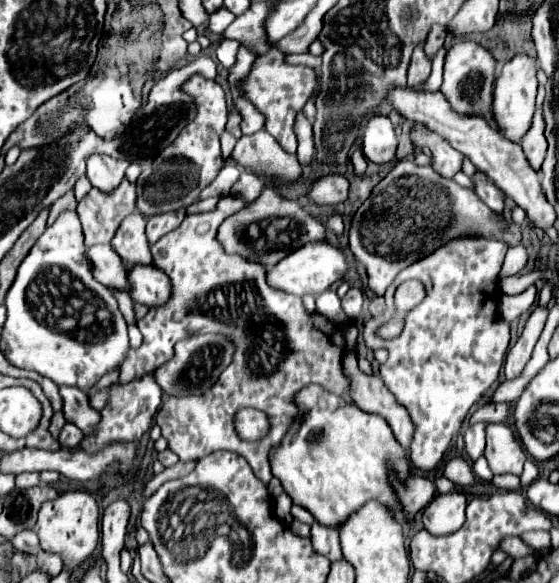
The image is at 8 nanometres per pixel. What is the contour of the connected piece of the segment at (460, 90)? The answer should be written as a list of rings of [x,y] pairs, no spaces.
[[[458,41],[446,53],[444,83],[442,83],[440,91],[446,95],[446,99],[452,103],[452,107],[458,113],[480,115],[480,117],[490,121],[492,119],[490,105],[492,105],[494,69],[496,69],[494,59],[492,59],[492,55],[484,47],[480,47],[476,43],[468,43],[468,41]]]

